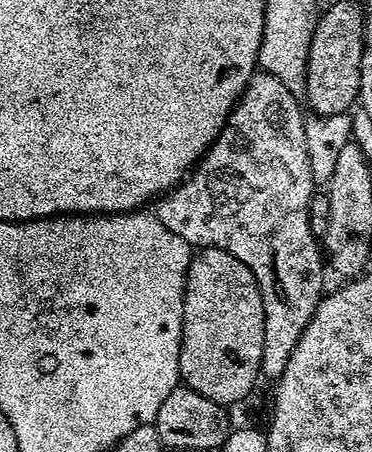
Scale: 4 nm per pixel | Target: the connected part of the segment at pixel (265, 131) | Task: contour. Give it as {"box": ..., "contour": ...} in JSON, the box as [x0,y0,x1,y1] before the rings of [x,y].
{"box":[153,73,325,381],"contour":[[[266,73],[252,75],[247,82],[247,87],[243,90],[243,94],[235,102],[235,108],[227,114],[227,120],[223,123],[223,128],[219,130],[219,136],[203,152],[203,158],[194,164],[193,174],[184,178],[178,185],[171,187],[166,193],[160,194],[153,203],[153,206],[155,206],[153,207],[153,214],[161,221],[161,225],[165,225],[165,229],[169,229],[169,233],[177,233],[177,237],[181,237],[195,249],[204,247],[225,249],[225,253],[237,257],[237,261],[241,261],[241,265],[245,265],[253,273],[255,283],[259,286],[259,296],[263,302],[263,352],[261,353],[259,369],[262,378],[264,380],[271,379],[270,381],[277,381],[281,377],[281,373],[289,359],[289,353],[295,348],[301,333],[307,327],[307,323],[310,321],[315,312],[315,307],[325,291],[325,288],[323,288],[323,267],[325,271],[325,263],[321,258],[321,243],[311,232],[308,217],[308,208],[311,206],[312,196],[316,194],[317,184],[313,173],[310,172],[308,150],[306,149],[307,119],[302,110],[304,111],[304,108],[301,106],[300,96],[294,95],[288,87],[281,85],[281,81],[277,81],[277,77]]]}

